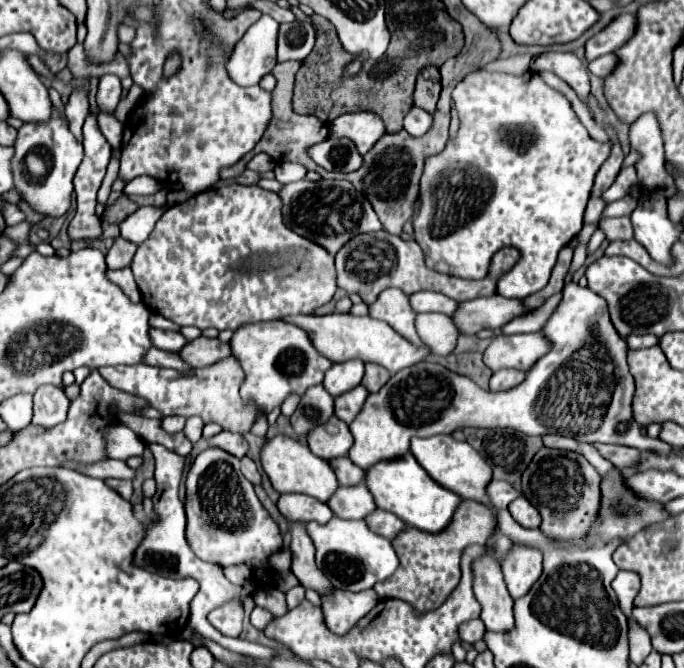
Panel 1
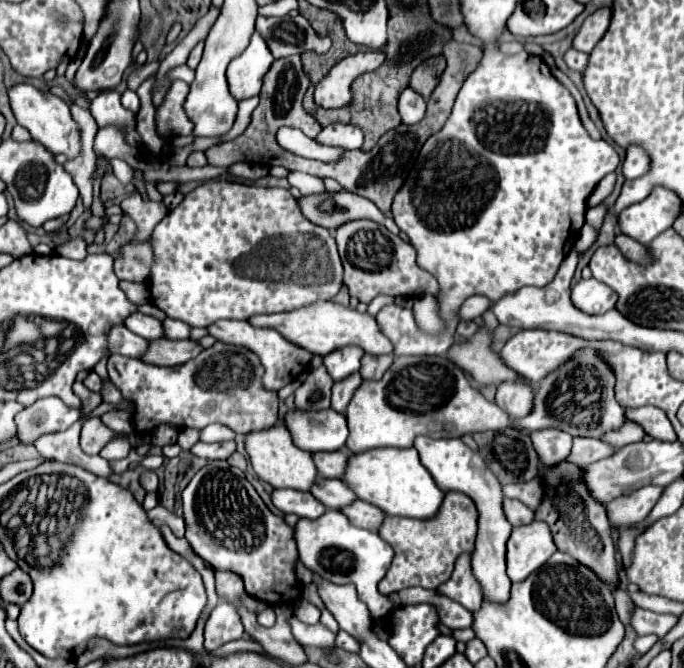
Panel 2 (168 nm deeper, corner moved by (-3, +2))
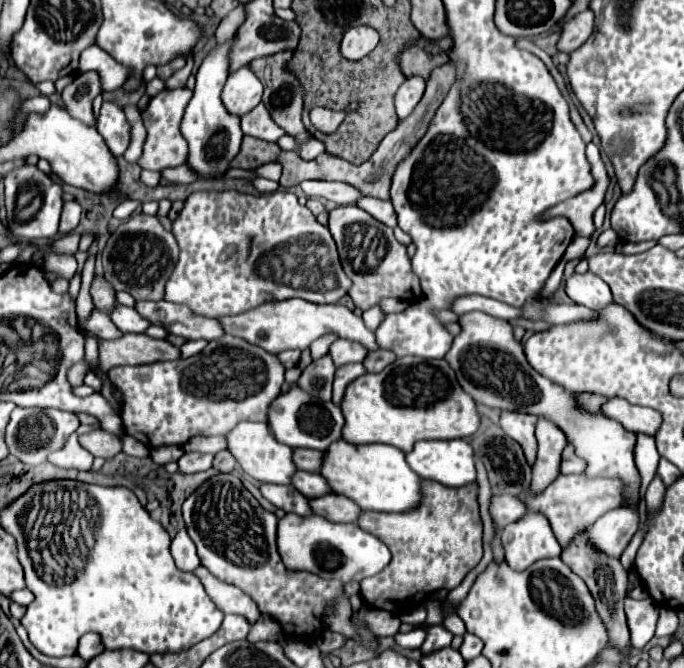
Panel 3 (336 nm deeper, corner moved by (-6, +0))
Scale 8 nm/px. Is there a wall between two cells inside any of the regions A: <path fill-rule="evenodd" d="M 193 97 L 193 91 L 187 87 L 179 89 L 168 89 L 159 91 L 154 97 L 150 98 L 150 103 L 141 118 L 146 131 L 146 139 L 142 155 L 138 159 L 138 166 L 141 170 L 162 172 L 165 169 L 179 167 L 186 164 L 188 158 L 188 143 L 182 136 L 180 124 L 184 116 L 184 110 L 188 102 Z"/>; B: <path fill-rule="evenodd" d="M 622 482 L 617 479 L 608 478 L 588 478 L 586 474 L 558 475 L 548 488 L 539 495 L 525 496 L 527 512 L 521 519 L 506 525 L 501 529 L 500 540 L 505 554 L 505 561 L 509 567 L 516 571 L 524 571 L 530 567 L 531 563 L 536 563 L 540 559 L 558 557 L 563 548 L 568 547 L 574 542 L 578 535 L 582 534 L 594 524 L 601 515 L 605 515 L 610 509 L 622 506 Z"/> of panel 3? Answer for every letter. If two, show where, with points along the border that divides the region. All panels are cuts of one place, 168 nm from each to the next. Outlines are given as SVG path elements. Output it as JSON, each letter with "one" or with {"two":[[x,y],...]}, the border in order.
{"A":"one","B":{"two":[[527,511],[539,511],[544,515],[555,539],[562,548]]}}

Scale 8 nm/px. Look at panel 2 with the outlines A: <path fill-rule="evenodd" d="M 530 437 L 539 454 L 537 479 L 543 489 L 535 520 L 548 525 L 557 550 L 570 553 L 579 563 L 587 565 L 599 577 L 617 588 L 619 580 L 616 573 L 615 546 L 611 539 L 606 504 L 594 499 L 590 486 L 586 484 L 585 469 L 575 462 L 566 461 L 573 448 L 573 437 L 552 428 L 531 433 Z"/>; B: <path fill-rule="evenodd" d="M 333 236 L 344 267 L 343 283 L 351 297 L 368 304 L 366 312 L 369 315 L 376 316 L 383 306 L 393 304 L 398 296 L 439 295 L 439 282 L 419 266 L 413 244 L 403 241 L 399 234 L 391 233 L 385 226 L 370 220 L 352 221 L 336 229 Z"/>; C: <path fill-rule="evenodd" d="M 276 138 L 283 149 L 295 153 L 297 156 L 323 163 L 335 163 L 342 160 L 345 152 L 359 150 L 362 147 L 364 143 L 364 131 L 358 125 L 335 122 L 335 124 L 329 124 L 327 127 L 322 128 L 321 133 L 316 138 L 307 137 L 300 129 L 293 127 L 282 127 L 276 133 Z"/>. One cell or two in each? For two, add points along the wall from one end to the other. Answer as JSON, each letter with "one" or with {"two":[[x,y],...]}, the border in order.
{"A":{"two":[[565,460],[557,461],[554,464],[540,464]]},"B":{"two":[[394,297],[378,294],[368,304]]},"C":{"two":[[316,137],[325,144],[342,145],[347,150]]}}

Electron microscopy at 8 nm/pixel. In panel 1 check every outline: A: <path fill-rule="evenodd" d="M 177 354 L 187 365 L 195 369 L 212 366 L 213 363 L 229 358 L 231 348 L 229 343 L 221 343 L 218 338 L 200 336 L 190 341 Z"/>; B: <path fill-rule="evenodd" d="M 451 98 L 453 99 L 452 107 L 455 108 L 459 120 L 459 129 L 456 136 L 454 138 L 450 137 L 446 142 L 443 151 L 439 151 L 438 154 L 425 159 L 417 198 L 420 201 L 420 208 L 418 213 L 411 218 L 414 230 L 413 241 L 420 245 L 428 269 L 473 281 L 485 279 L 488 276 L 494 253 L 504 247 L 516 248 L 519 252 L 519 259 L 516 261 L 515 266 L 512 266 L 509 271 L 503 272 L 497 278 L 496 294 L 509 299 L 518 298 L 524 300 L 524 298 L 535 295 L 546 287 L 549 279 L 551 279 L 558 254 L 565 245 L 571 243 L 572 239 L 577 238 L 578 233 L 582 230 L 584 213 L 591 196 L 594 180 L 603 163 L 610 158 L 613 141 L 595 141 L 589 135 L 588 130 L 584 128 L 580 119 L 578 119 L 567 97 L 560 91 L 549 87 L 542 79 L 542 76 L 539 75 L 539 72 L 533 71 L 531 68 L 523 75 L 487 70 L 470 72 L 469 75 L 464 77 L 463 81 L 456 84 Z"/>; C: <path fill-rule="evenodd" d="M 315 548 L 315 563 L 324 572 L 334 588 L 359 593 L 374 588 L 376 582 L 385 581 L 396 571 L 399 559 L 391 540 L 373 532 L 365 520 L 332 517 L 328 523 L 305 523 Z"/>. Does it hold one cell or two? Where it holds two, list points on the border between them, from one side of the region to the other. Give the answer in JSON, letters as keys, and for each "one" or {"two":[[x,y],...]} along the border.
{"A":"one","B":"one","C":"one"}

